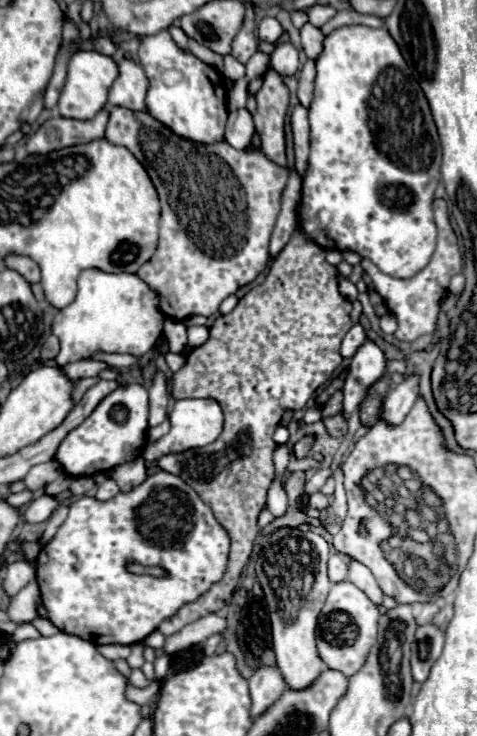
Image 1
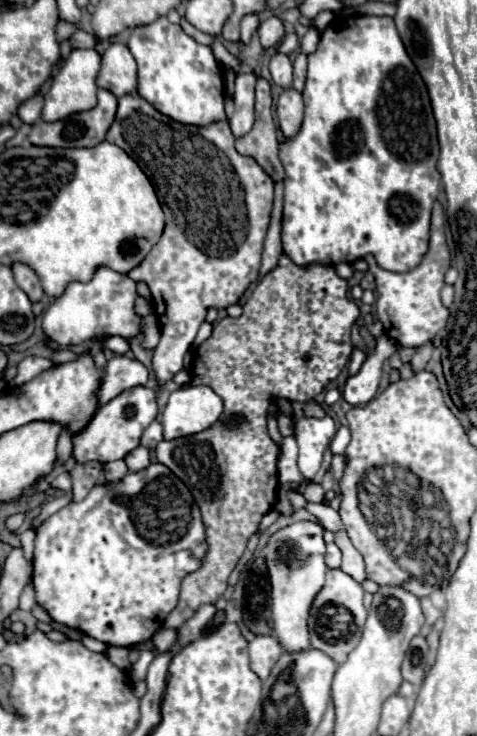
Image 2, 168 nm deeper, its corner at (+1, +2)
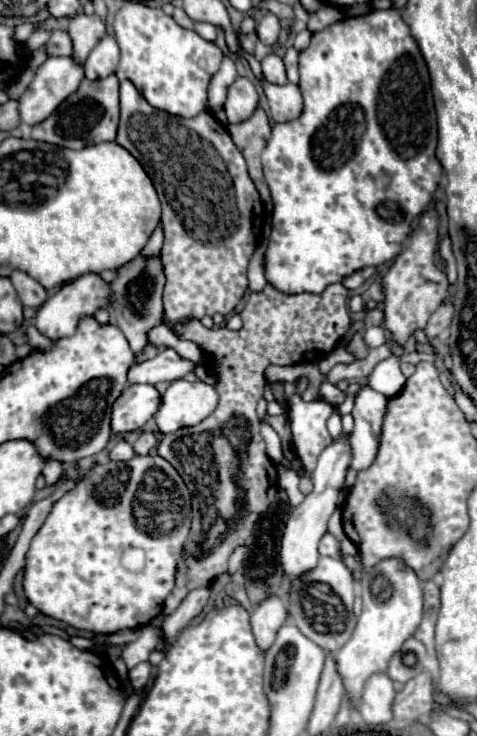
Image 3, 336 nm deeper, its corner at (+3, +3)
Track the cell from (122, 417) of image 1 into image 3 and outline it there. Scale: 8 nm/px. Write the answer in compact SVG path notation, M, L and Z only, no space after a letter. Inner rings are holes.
M153 385L127 387L113 403L111 433L127 435L141 429L157 411L161 395Z

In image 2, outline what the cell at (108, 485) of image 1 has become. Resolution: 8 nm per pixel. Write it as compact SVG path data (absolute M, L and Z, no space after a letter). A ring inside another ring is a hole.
M113 460L105 464L105 478L107 480L121 480L127 474L125 460Z

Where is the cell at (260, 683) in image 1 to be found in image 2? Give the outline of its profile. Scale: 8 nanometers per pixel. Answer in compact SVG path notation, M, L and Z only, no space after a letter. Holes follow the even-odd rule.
M261 634L255 636L249 642L249 658L251 658L251 670L265 680L271 674L273 664L279 660L283 648L279 644L279 640L271 634Z

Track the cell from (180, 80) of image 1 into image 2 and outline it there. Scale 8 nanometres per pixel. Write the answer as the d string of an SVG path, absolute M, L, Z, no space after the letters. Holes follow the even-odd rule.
M159 16L151 24L133 28L127 48L137 62L137 94L161 114L195 126L225 120L223 68L209 46L195 42L179 24L171 24L165 16Z

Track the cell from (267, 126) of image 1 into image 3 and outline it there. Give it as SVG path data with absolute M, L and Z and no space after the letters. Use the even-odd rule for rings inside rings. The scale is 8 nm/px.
M257 107L255 113L251 115L251 119L237 123L237 125L227 125L227 131L247 161L249 175L261 193L265 209L271 211L273 209L271 191L269 191L269 185L261 171L261 153L267 147L267 139L271 137L271 125L269 125L265 111L261 107Z

